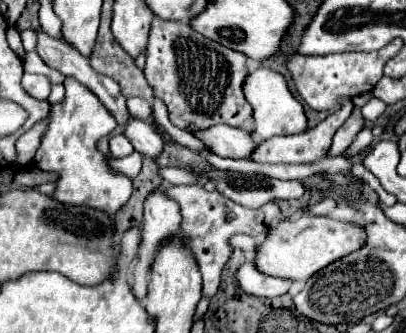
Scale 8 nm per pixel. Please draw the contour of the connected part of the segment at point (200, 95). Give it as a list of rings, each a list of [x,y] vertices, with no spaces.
[[[153,17],[149,41],[147,41],[147,63],[145,63],[145,79],[153,87],[157,99],[167,105],[169,119],[175,127],[183,131],[205,131],[211,125],[231,125],[241,127],[251,119],[251,105],[247,105],[243,97],[243,77],[247,75],[247,57],[239,51],[223,47],[217,41],[211,41],[197,33],[187,21],[165,21],[161,17]]]

